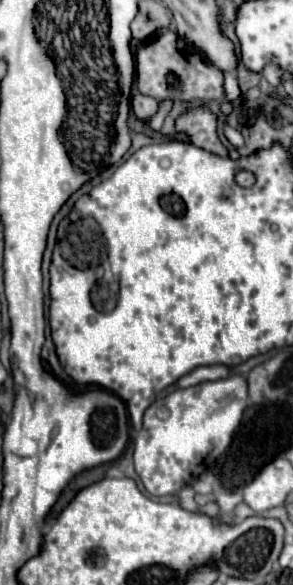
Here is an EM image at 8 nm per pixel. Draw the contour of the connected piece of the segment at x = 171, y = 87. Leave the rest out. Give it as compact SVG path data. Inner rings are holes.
M174 30L158 36L152 44L138 48L136 52L136 88L144 96L156 100L182 100L182 102L210 102L224 98L224 72L208 64L200 52L178 38Z

